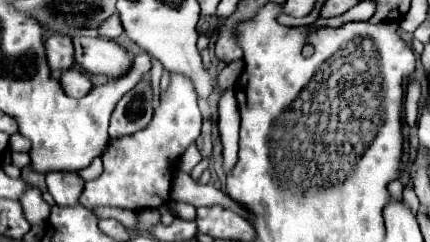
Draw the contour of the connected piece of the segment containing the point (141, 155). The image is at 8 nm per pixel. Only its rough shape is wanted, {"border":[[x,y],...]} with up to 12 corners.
{"border":[[187,77],[151,123],[103,151],[79,203],[157,209],[201,133]]}

